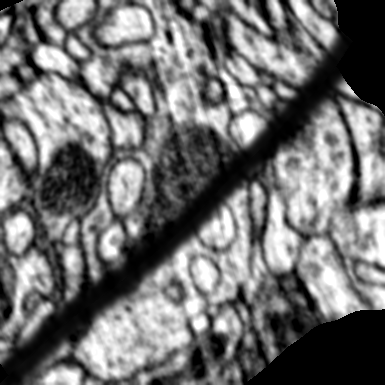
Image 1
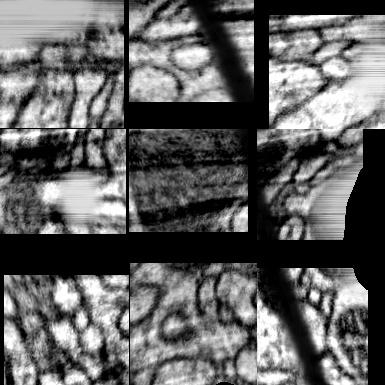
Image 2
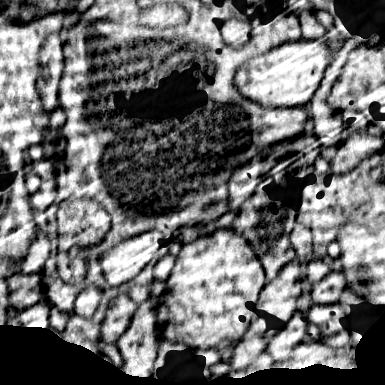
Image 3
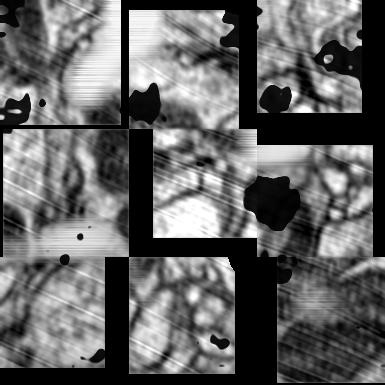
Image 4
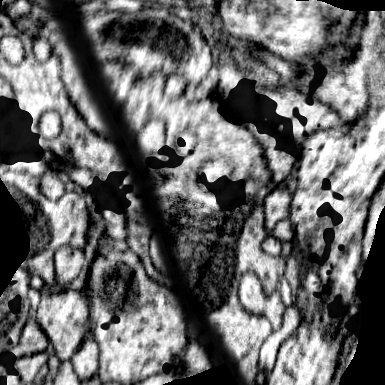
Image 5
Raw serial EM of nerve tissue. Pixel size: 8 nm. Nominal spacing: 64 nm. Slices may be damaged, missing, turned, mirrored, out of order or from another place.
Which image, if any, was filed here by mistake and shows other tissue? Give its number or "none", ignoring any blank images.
none

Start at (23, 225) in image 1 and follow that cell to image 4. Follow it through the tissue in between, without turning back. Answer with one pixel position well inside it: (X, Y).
(171, 271)

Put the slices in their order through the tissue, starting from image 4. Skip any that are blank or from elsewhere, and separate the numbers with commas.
4, 3, 5, 1, 2

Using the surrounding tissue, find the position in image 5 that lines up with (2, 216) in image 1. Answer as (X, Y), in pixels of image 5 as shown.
(54, 280)

